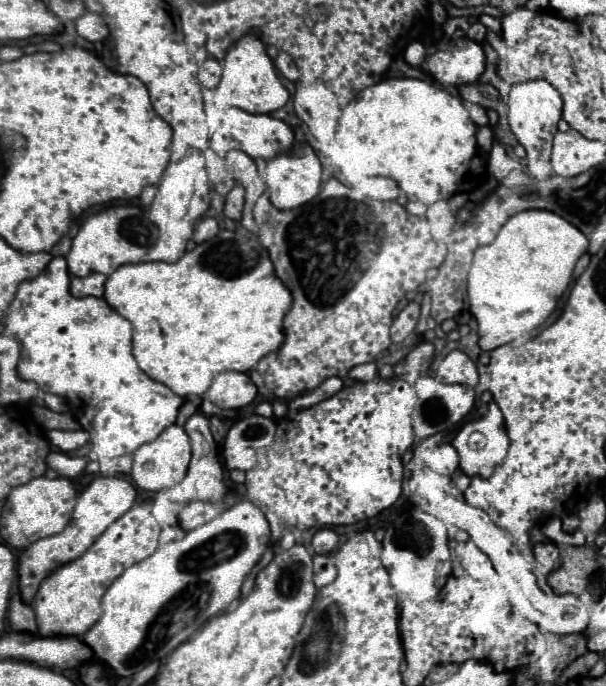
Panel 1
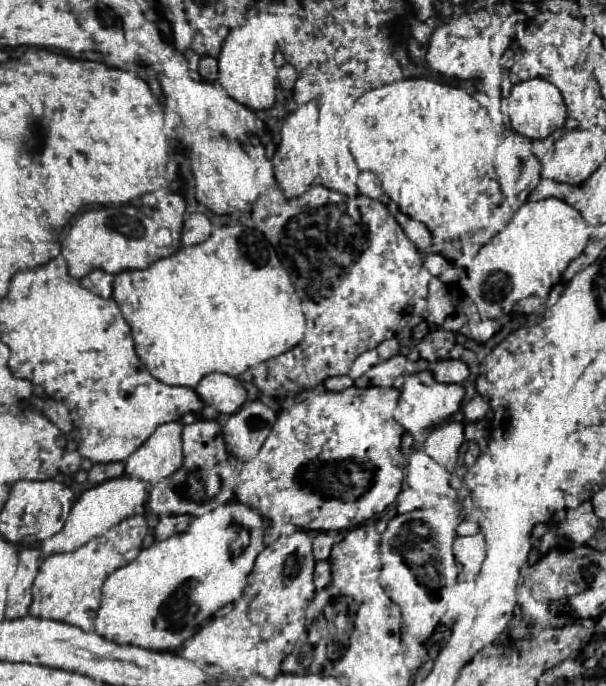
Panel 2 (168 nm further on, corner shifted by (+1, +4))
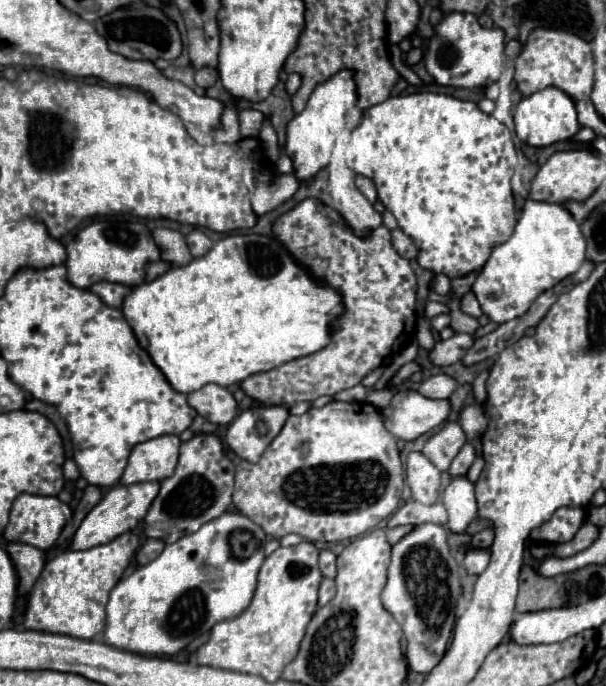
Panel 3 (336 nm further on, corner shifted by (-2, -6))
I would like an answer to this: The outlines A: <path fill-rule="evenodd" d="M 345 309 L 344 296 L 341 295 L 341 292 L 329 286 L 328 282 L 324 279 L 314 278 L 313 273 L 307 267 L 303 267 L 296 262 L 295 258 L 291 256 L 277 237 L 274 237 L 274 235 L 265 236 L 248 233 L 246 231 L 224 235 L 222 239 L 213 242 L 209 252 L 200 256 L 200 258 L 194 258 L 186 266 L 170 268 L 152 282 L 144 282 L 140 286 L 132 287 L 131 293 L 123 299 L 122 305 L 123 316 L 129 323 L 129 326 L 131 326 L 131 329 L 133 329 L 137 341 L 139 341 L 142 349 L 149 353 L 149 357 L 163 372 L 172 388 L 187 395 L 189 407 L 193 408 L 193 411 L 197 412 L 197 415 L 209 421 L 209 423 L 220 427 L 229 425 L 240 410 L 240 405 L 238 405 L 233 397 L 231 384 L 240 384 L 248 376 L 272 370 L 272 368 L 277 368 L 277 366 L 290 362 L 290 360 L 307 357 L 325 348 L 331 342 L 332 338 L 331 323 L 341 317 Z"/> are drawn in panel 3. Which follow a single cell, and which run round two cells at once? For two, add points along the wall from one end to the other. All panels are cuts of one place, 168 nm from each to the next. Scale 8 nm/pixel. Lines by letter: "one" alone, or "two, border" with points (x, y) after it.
A: two, border (230, 388), (212, 382), (206, 383), (195, 391), (191, 391), (188, 395)

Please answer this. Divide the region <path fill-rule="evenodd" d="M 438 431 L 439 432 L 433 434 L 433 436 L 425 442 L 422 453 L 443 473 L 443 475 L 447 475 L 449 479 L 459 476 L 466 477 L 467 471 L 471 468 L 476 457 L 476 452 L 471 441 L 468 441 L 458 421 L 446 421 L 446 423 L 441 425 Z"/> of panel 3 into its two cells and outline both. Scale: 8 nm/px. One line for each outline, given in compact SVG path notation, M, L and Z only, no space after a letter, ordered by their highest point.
M446 421L438 431L425 442L422 453L443 475L447 475L454 456L468 439L458 421Z
M468 441L462 446L457 456L454 456L447 476L449 479L456 478L459 476L467 476L467 471L471 468L473 461L475 461L475 449L472 446L471 441Z

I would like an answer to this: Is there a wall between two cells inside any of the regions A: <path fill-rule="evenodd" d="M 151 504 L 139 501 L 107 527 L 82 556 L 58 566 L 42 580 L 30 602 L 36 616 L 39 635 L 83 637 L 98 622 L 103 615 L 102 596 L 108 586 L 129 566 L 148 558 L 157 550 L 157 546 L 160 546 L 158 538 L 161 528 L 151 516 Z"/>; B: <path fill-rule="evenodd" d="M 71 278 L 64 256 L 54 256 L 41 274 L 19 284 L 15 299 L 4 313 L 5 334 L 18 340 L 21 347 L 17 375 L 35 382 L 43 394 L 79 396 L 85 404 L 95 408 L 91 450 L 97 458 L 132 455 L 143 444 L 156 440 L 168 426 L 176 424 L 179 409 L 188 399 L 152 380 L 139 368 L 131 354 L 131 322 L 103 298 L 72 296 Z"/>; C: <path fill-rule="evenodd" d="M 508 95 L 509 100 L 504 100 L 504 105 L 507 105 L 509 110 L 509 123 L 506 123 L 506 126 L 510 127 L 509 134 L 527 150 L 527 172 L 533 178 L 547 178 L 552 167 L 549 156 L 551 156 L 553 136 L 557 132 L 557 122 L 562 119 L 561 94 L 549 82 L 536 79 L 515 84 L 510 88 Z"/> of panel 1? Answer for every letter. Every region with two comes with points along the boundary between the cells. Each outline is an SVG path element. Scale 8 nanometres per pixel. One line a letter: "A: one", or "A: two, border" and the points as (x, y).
A: one
B: one
C: one

